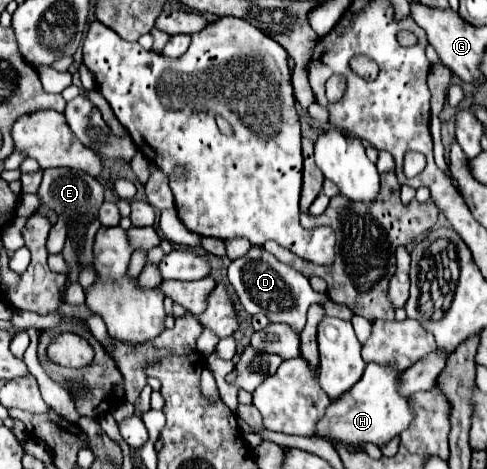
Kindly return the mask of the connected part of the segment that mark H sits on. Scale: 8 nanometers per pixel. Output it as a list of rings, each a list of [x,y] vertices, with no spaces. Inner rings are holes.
[[[368,363],[356,387],[330,403],[328,411],[316,427],[316,435],[328,439],[334,445],[346,445],[348,451],[364,451],[366,443],[374,443],[378,447],[386,445],[392,437],[400,435],[414,419],[408,399],[398,395],[398,381],[400,373],[396,369],[388,365]]]

